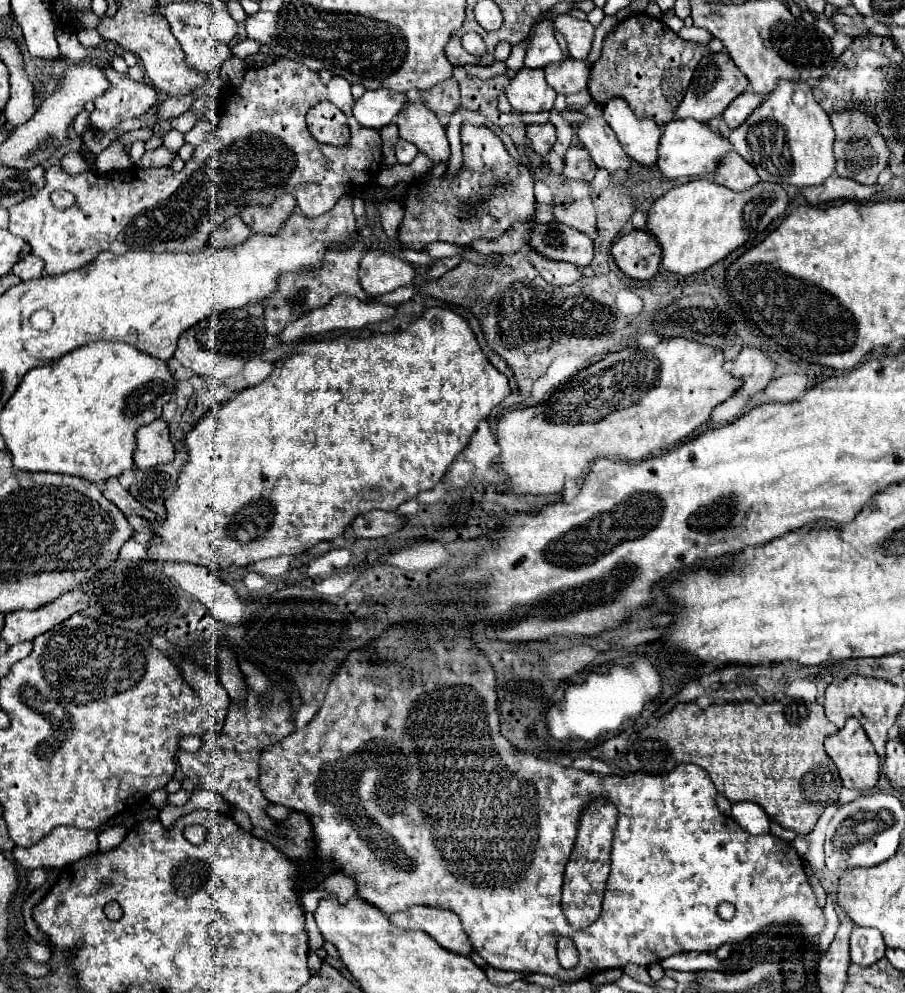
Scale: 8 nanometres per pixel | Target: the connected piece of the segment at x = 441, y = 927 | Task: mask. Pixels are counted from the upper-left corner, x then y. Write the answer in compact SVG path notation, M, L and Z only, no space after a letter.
M413 906L403 912L391 914L389 920L403 930L423 930L433 936L441 948L451 950L461 956L471 954L469 938L459 922L459 916L449 910L431 908L431 906Z

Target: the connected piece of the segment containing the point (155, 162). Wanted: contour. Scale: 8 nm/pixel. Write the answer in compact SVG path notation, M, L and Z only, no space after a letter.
M161 146L161 148L155 148L155 150L151 150L151 152L145 152L145 154L141 156L141 160L137 162L137 166L143 166L143 168L151 168L151 166L169 166L173 158L175 158L175 154Z

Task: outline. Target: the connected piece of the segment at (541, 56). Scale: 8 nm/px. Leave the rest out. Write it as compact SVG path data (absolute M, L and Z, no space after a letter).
M547 18L545 22L539 24L535 36L529 42L529 50L525 56L523 66L527 68L543 68L545 64L559 64L565 62L567 56L565 52L559 48L555 36L553 36L553 22Z

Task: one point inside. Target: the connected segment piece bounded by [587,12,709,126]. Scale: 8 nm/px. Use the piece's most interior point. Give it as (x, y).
(644, 62)

